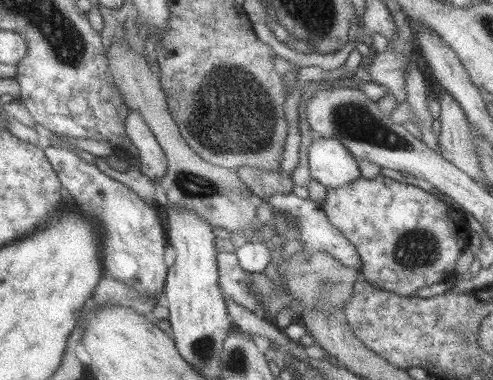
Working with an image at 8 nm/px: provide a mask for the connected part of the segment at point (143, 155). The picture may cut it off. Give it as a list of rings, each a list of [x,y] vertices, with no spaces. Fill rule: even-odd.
[[[129,108],[124,120],[126,134],[139,151],[139,170],[159,183],[166,173],[168,163],[159,141],[137,109]]]

